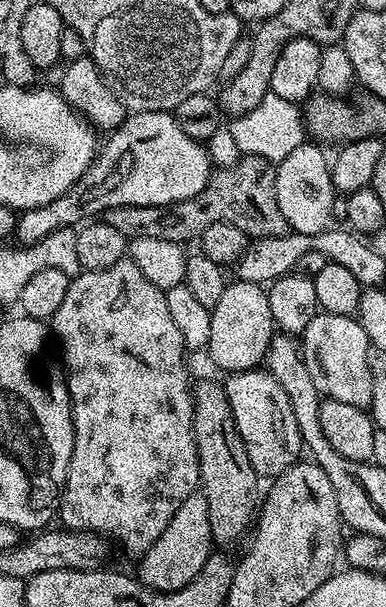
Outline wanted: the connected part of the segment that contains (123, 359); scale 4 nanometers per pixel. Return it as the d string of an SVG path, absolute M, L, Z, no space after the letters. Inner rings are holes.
M130 258L114 262L114 266L106 266L106 270L94 270L93 272L81 271L80 275L69 279L66 299L62 306L52 315L50 328L56 331L60 339L60 352L64 355L66 371L66 383L68 393L72 399L72 425L74 426L74 450L70 454L70 466L66 474L64 491L60 494L60 507L58 520L65 529L73 532L92 533L105 541L113 540L124 547L124 552L133 558L139 558L162 538L162 530L166 530L170 518L174 518L178 506L190 498L190 494L201 487L199 470L199 450L196 448L196 436L193 432L195 426L194 393L192 384L188 381L188 364L184 361L186 349L182 342L182 334L174 321L170 319L170 309L166 306L164 297L165 289L154 286L142 275L142 270L134 266Z

